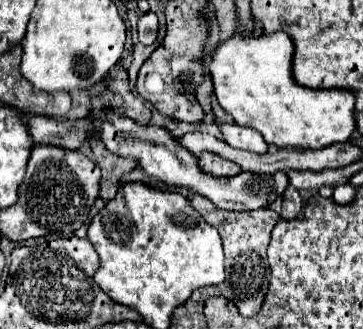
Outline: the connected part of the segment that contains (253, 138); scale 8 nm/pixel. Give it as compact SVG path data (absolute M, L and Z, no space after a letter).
M224 124L220 126L224 140L240 150L248 150L248 152L256 152L256 154L266 154L268 152L268 144L264 142L262 134L258 134L252 128L246 126L238 126L238 124Z

